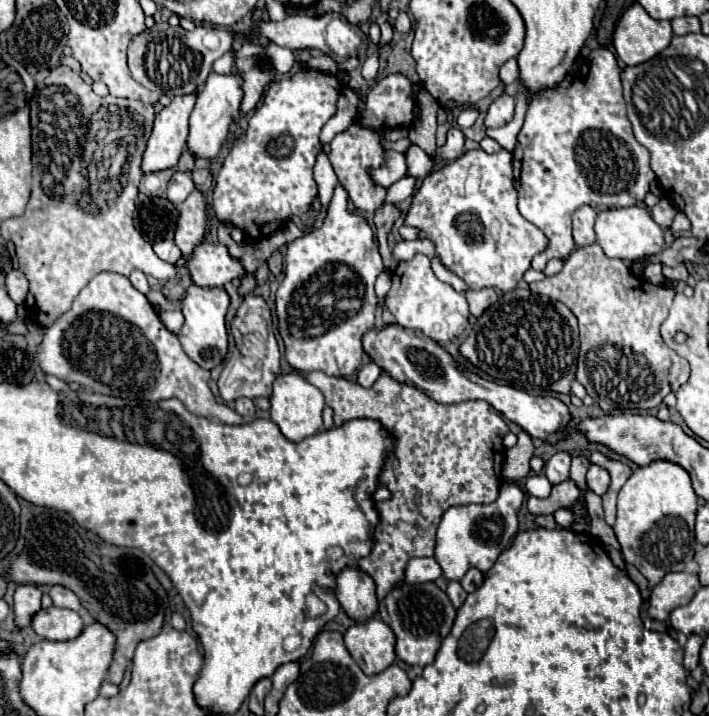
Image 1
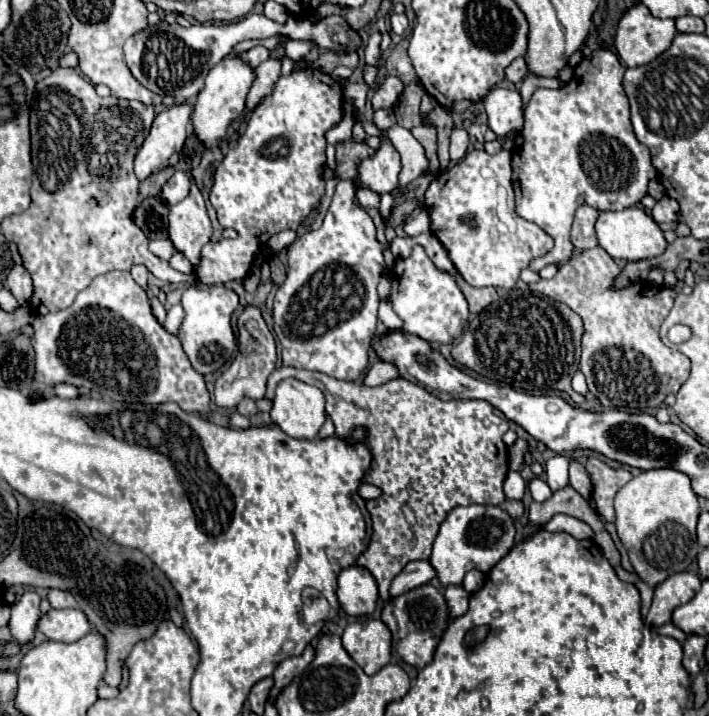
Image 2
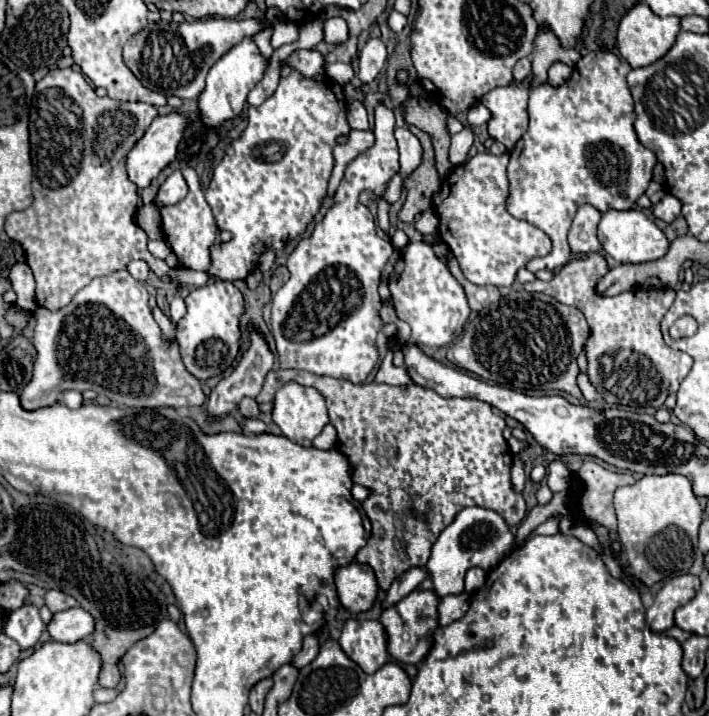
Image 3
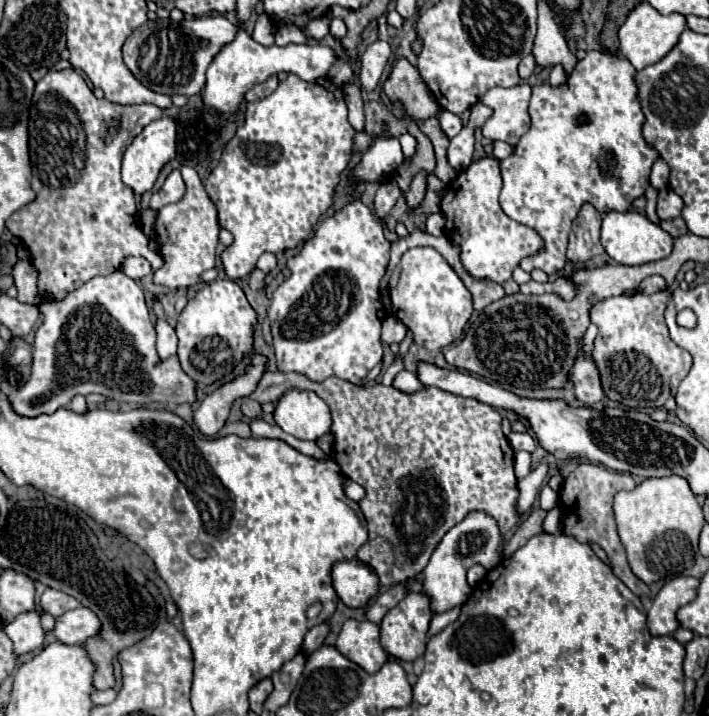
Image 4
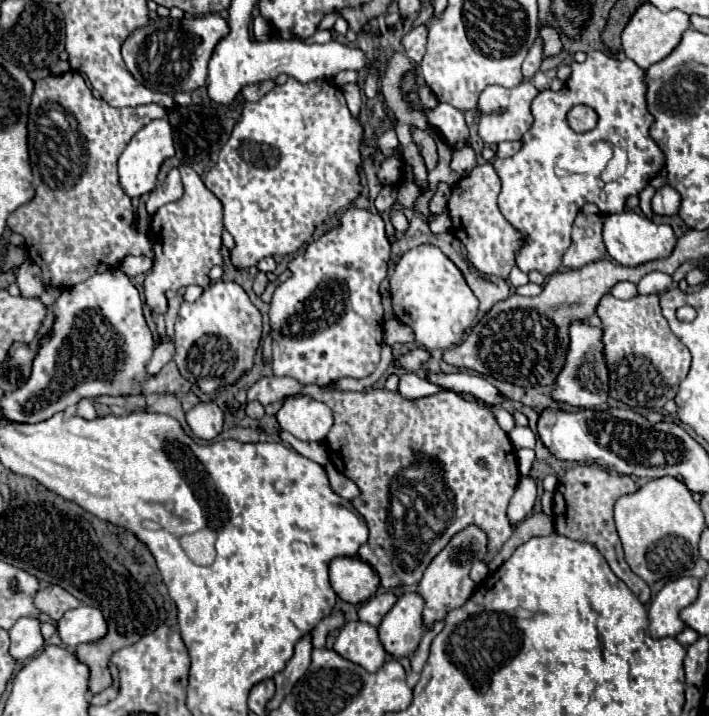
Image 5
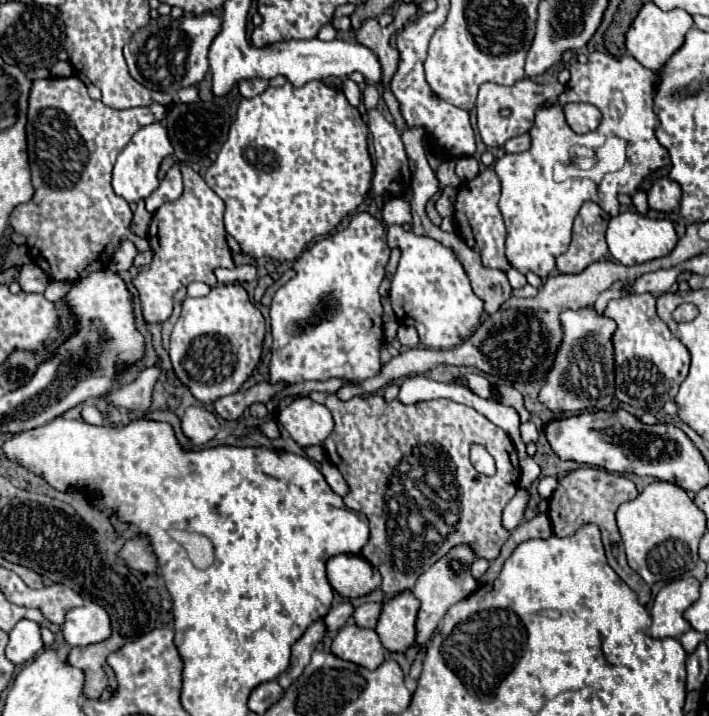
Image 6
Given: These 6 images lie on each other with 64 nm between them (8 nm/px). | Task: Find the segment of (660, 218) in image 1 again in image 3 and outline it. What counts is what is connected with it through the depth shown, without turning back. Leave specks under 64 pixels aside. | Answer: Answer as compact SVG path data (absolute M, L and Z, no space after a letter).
M666 194L658 204L654 204L652 214L658 220L664 220L664 222L670 224L670 222L674 222L680 216L680 200L672 198L672 194Z

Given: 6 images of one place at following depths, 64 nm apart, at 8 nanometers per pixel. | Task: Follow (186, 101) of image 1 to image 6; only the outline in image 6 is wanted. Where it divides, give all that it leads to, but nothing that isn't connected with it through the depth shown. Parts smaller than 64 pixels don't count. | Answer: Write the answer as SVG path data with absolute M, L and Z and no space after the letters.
M152 122L148 126L144 126L142 130L138 130L132 140L128 142L128 146L120 152L116 164L114 164L114 172L112 172L112 186L114 186L114 192L122 198L126 198L128 202L136 202L136 200L144 200L148 198L156 186L158 186L158 166L160 162L170 156L174 150L172 150L172 144L168 140L168 132L166 128L160 124L160 122Z

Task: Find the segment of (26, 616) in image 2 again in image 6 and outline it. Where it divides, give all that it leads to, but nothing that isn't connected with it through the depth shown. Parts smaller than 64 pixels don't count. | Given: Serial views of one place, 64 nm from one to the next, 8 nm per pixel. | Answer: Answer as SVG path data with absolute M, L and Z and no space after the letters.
M20 620L10 632L6 656L14 664L24 664L26 660L32 660L42 650L44 650L44 644L40 638L40 624L32 620Z

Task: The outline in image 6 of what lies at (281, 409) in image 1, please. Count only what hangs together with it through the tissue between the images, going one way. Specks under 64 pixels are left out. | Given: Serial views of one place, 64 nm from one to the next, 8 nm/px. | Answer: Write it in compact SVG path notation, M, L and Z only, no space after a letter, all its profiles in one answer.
M296 398L278 414L278 422L300 446L324 444L334 428L330 410L312 398Z

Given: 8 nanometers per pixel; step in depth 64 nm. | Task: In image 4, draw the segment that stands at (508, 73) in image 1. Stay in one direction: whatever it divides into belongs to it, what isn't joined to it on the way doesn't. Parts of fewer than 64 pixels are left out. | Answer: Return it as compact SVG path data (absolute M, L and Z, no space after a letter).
M532 54L526 56L526 58L522 58L522 62L520 62L520 66L518 66L518 74L520 74L520 78L526 80L526 78L534 72L534 68L536 68L536 64L534 64L534 56L532 56Z

